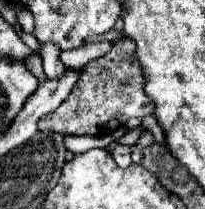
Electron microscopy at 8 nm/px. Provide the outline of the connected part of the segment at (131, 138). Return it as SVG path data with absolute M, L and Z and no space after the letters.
M140 124L138 128L134 128L132 132L128 132L128 134L124 136L124 138L120 138L120 140L116 140L116 142L112 142L112 144L108 146L108 152L112 152L112 148L114 148L114 146L118 146L118 144L130 144L130 146L134 146L134 144L138 142L138 138L140 138L140 136L142 136L144 132L146 132L146 128L144 128L144 126Z

